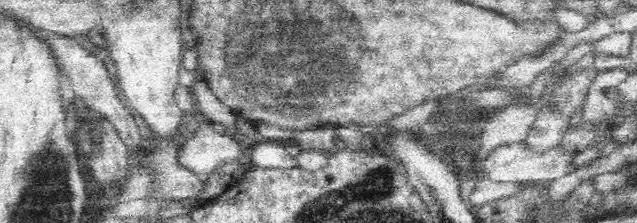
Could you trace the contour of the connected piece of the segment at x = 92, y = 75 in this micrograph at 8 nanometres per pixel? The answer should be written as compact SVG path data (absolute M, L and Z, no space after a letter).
M40 30L40 35L47 38L54 52L56 52L56 60L58 60L60 70L65 75L68 75L72 91L74 91L76 97L79 97L85 103L87 109L96 110L106 115L107 119L114 124L120 138L126 142L131 151L135 151L142 141L140 127L138 127L134 115L126 109L126 105L116 95L114 85L108 78L104 62L95 55L88 53L70 37L52 34L49 30Z

